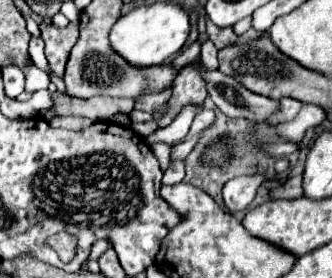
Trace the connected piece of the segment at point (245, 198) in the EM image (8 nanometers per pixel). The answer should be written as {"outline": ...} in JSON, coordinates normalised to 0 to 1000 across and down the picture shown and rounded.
{"outline":[[[795,622],[741,637],[705,637],[675,665],[675,737],[687,759],[729,759],[771,701],[777,665],[795,651]]]}

